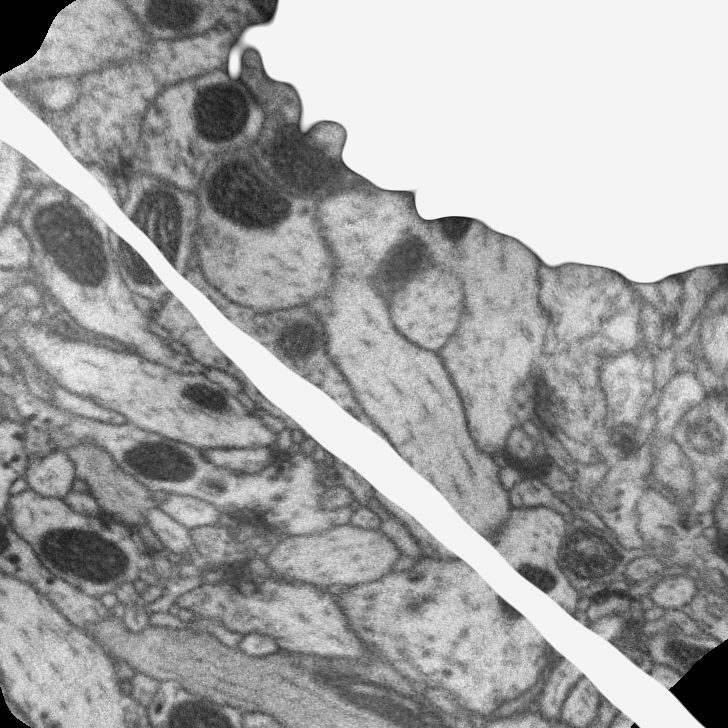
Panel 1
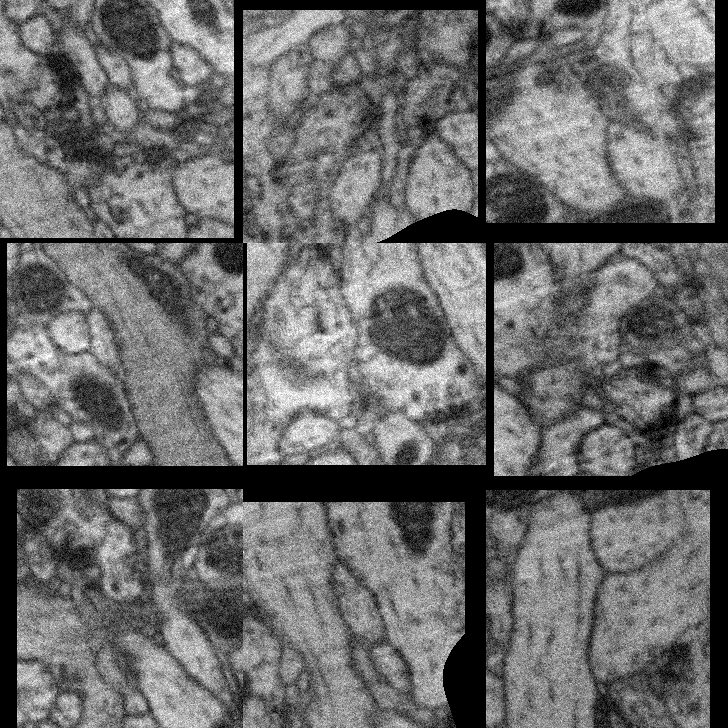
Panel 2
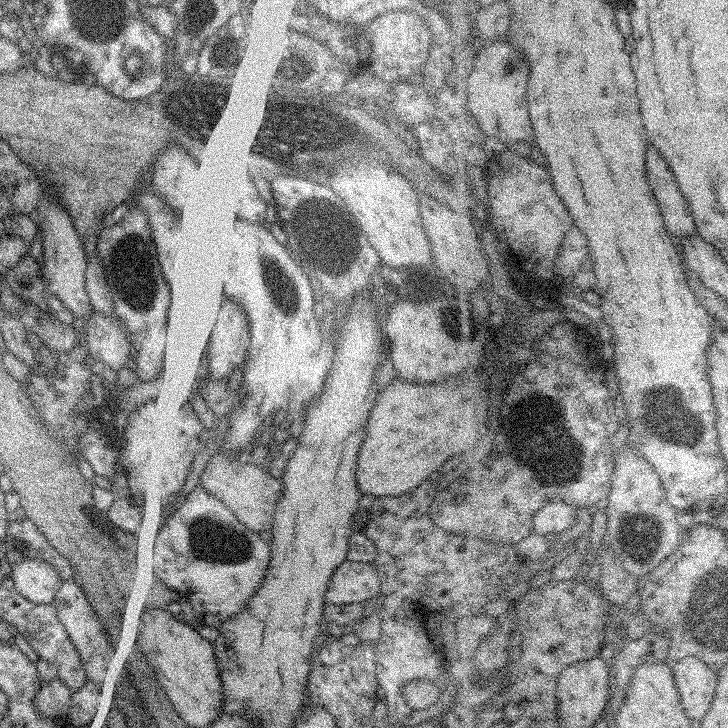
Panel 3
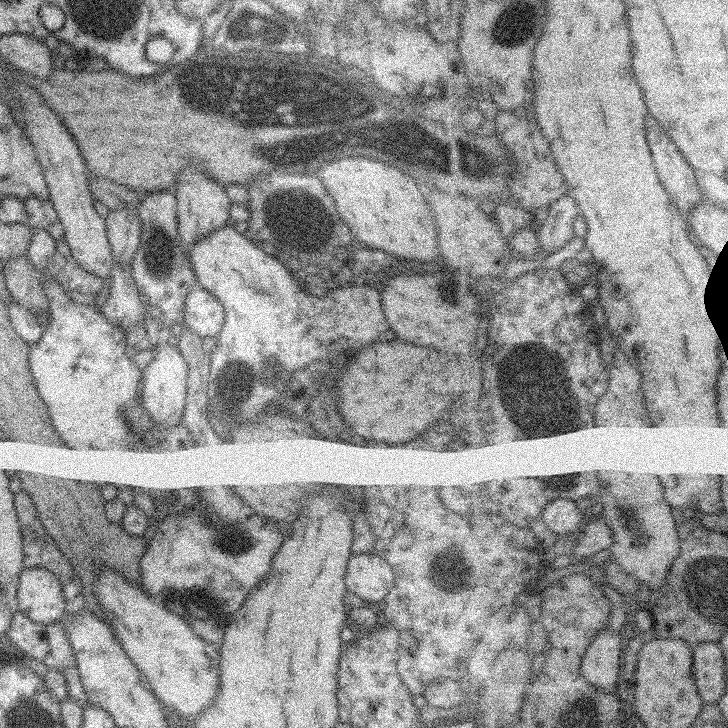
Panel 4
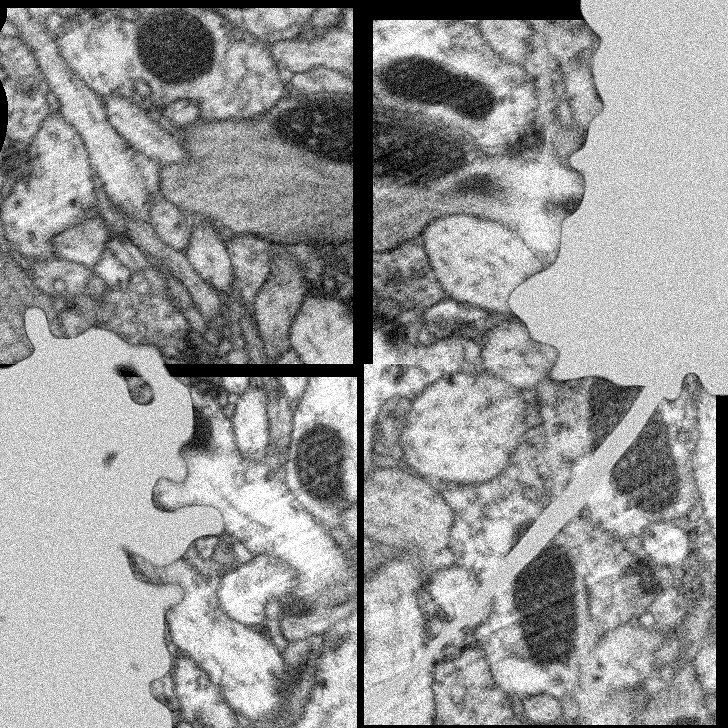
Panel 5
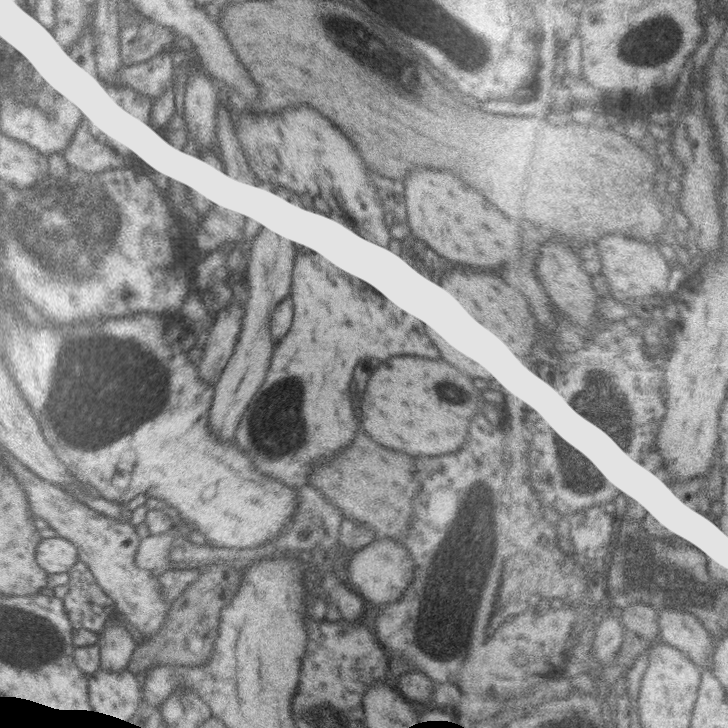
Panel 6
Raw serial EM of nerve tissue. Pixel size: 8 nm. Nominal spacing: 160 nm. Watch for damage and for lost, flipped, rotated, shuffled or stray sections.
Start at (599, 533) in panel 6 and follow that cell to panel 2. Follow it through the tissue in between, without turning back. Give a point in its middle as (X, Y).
(309, 431)

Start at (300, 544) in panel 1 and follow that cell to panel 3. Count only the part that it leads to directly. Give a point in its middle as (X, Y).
(249, 495)

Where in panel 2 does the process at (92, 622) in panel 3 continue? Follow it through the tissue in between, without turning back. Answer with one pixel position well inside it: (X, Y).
(102, 345)

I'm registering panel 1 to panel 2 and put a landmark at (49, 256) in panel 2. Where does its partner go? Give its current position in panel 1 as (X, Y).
(195, 702)

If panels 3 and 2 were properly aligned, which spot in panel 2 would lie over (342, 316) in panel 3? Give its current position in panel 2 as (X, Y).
(534, 543)

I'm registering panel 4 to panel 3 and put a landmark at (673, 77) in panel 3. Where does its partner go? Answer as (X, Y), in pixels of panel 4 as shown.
(669, 39)

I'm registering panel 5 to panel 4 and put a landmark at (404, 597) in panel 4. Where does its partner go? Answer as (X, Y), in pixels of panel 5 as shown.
(500, 615)

